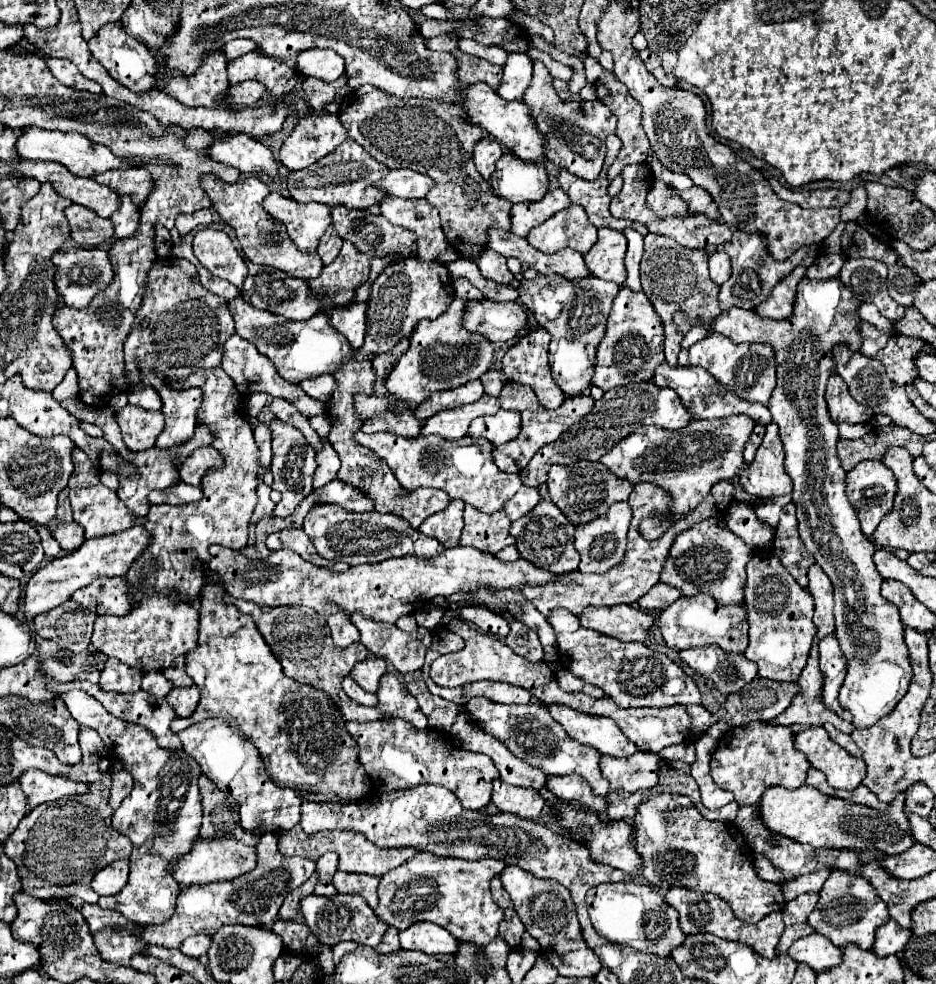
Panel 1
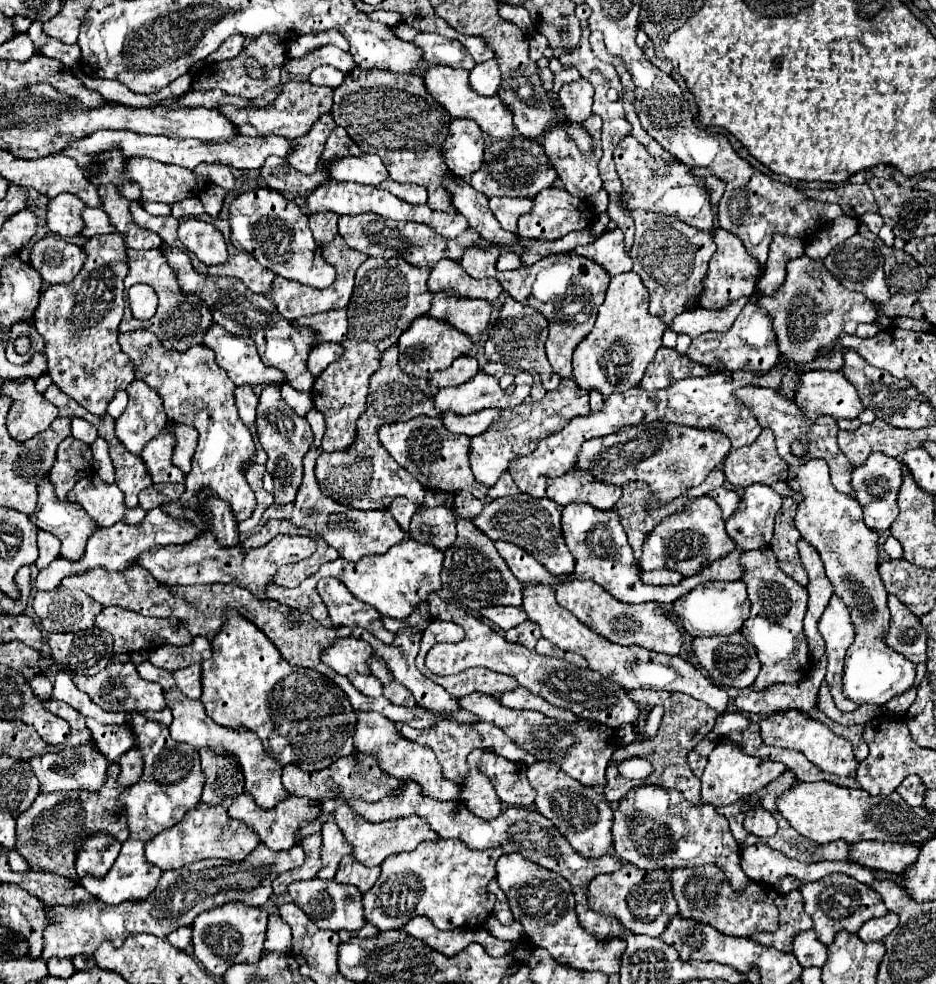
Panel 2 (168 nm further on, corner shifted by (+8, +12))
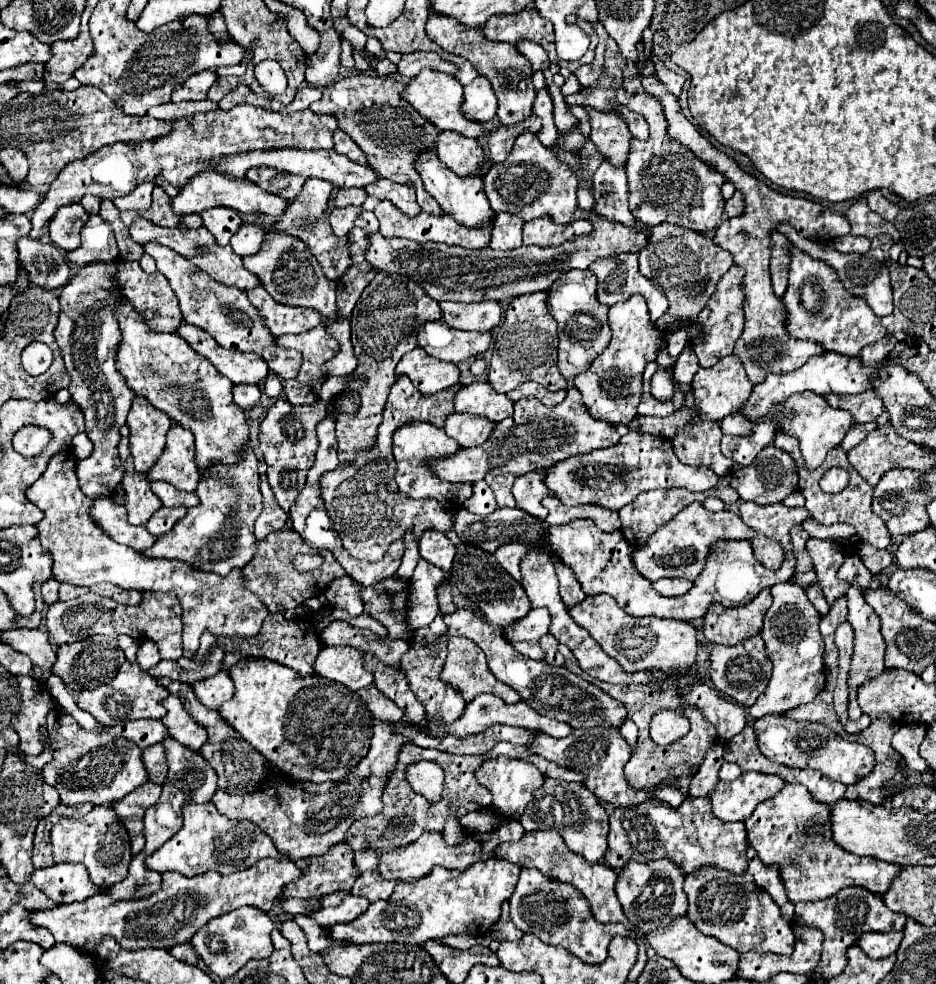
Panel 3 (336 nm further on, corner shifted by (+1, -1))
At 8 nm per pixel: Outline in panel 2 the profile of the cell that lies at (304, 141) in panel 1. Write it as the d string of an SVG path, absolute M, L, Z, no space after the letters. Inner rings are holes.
M323 114L313 124L313 128L307 136L295 140L295 150L287 158L289 164L303 174L313 174L313 170L317 170L319 154L323 154L325 140L327 140L327 136L331 134L333 128L335 128L335 122L333 122L331 114Z

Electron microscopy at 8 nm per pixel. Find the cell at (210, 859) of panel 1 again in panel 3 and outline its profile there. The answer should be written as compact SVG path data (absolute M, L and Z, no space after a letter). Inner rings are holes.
M212 803L186 805L182 809L182 819L182 829L146 859L148 869L154 869L158 873L176 871L184 877L194 877L210 869L220 871L222 875L230 875L252 867L264 857L280 857L272 839L262 833L258 825L250 821L230 821L222 817Z

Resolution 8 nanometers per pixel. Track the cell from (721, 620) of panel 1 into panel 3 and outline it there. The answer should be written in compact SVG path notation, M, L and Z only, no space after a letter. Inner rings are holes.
M770 589L760 591L756 599L742 607L712 605L704 615L702 633L710 643L736 645L760 633L764 613L772 603Z

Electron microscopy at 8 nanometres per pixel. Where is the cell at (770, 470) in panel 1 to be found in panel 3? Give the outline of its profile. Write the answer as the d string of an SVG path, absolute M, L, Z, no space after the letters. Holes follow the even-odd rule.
M770 445L758 453L752 465L746 465L730 473L730 487L738 491L742 501L754 501L758 505L778 503L798 489L798 475L796 475L794 461L790 461L790 455L786 455L782 449Z

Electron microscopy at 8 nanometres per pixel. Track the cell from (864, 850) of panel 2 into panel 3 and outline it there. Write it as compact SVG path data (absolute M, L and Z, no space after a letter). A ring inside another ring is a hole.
M786 783L778 795L760 803L754 809L754 813L750 815L750 819L744 821L744 825L748 831L748 839L750 839L752 847L756 849L758 857L764 861L764 865L776 863L780 867L780 875L784 879L784 887L786 887L788 899L792 903L828 899L834 893L838 893L840 889L856 887L856 885L872 891L872 893L886 893L890 889L892 881L902 871L900 865L878 861L874 857L856 857L848 851L842 851L842 847L838 847L836 843L832 843L830 841L830 807L814 801L812 795L806 793L806 787L802 787L802 785L788 785Z

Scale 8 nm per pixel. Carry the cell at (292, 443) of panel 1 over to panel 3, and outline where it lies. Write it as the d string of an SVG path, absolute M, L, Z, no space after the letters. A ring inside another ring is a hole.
M278 399L268 407L266 417L260 423L260 451L268 465L268 483L276 495L278 505L288 513L296 503L300 491L304 489L306 473L314 465L314 455L318 449L316 425L328 415L326 401L318 399L312 405L292 405L286 399Z

